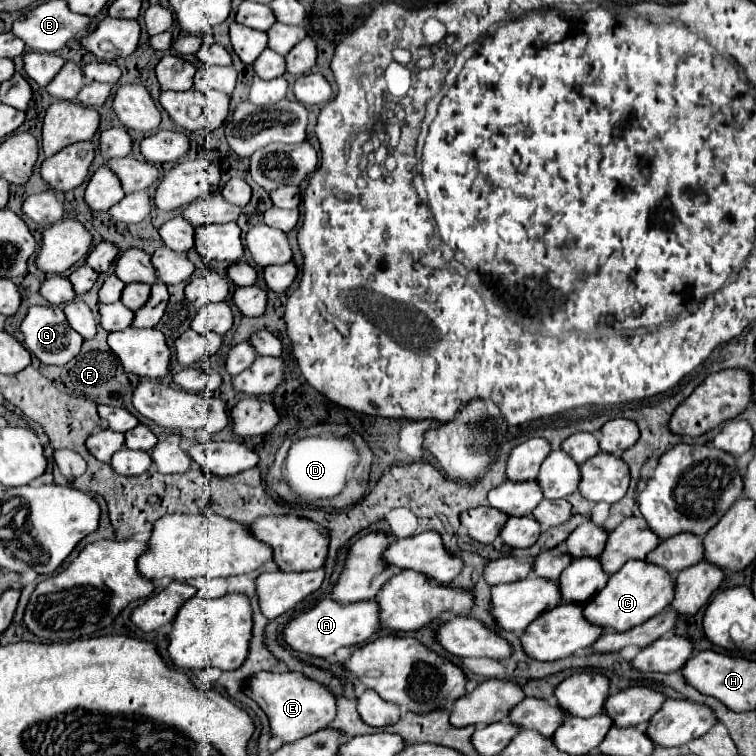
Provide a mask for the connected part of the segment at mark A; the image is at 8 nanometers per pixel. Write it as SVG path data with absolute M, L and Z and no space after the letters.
M324 598L312 610L292 618L286 624L284 640L288 642L288 646L292 646L298 652L326 658L332 656L342 646L364 644L368 638L372 638L378 632L378 622L380 622L380 608L376 600L338 604L332 598Z

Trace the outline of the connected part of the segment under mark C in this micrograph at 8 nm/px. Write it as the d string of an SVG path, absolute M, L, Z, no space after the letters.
M630 560L610 576L608 584L592 600L586 602L584 616L592 624L610 626L622 632L656 616L670 604L670 600L674 600L674 576L666 572L666 568L658 568L648 560Z

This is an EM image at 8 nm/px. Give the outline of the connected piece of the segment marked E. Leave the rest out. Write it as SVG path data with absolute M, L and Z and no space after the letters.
M258 672L248 680L246 694L266 712L272 736L278 736L284 742L294 742L314 734L320 728L326 728L326 724L336 716L336 696L324 684L302 672Z

